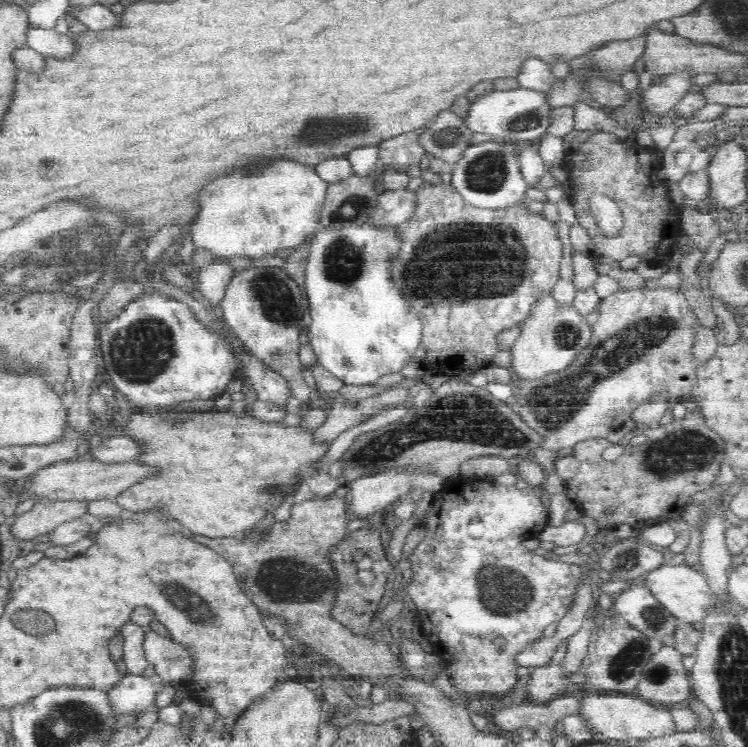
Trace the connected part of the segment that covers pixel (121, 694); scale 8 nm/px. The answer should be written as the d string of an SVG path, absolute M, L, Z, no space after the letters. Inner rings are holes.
M127 673L118 684L118 688L110 691L116 713L120 716L125 712L146 711L146 708L156 702L160 692L164 692L168 685L158 673L148 677Z

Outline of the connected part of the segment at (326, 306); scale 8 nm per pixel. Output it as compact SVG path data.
M345 221L339 226L320 225L320 228L318 228L314 234L308 236L305 245L309 248L305 267L306 302L311 310L310 316L312 318L312 323L307 333L310 337L310 346L317 356L318 364L332 372L332 374L335 374L338 378L341 378L345 384L353 385L374 384L380 376L400 371L404 368L423 342L423 322L418 318L418 313L414 312L412 303L406 300L406 296L398 290L396 282L392 280L392 264L394 264L394 260L397 260L398 254L402 252L402 246L404 246L402 225L392 225L392 223L390 225L380 225L368 221L363 224Z

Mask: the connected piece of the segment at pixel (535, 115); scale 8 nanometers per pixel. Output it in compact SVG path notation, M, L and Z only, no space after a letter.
M522 86L510 90L492 90L474 99L464 123L474 133L484 132L492 134L492 138L522 140L536 144L548 133L553 108L549 103L548 90L530 90Z

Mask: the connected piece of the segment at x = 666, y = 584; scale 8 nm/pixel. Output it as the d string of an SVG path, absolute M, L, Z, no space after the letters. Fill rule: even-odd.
M666 563L650 572L646 572L637 579L640 586L646 587L650 594L662 604L664 608L676 618L684 618L689 624L701 621L710 608L710 589L698 568L689 569L686 565Z

